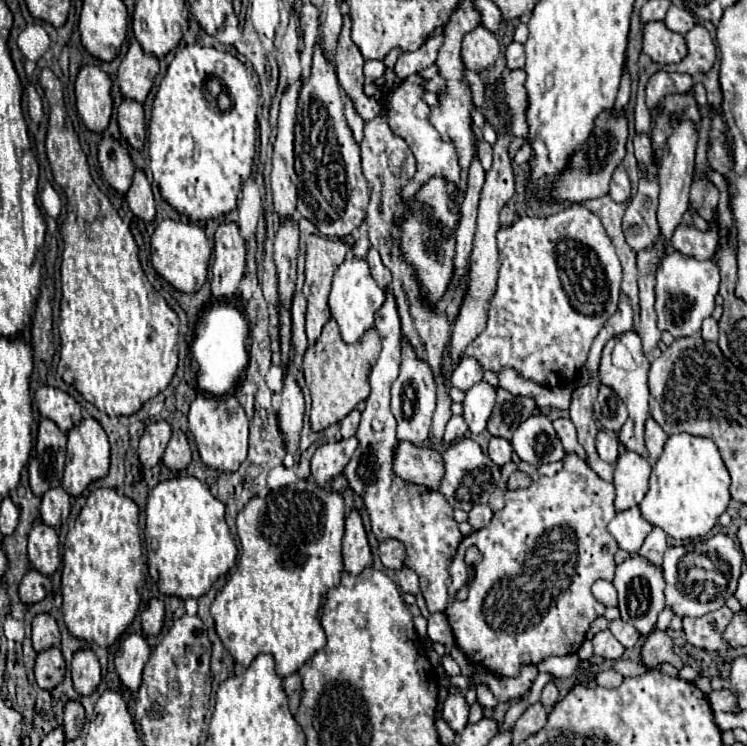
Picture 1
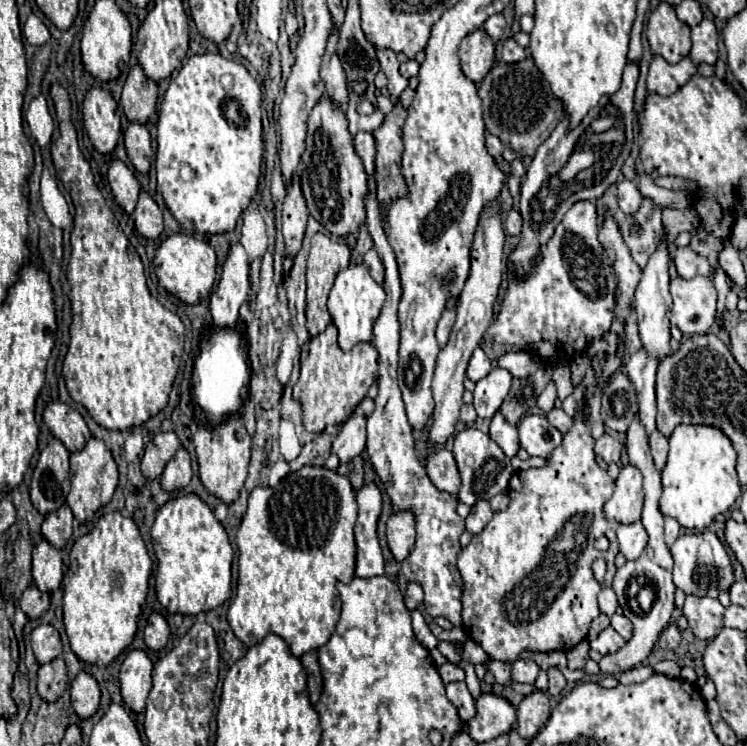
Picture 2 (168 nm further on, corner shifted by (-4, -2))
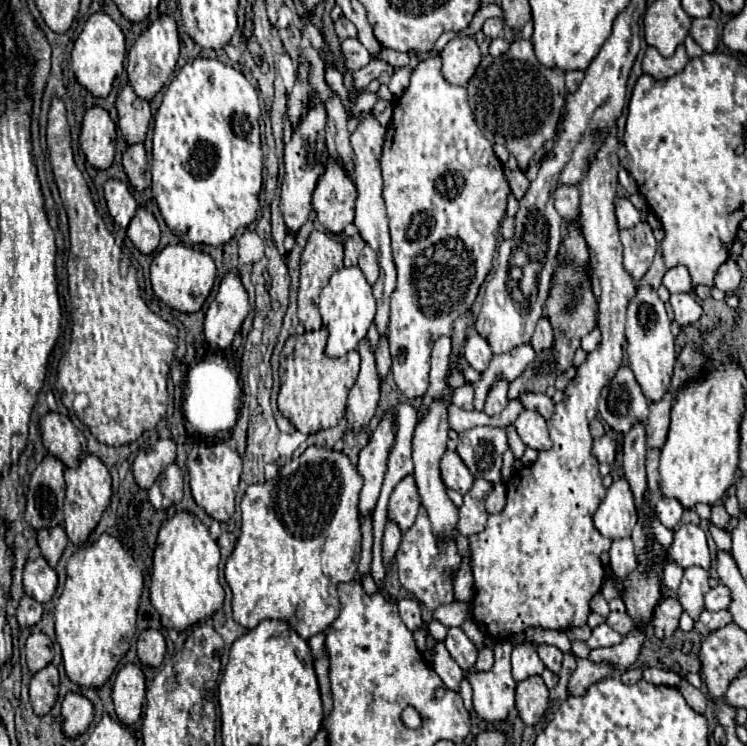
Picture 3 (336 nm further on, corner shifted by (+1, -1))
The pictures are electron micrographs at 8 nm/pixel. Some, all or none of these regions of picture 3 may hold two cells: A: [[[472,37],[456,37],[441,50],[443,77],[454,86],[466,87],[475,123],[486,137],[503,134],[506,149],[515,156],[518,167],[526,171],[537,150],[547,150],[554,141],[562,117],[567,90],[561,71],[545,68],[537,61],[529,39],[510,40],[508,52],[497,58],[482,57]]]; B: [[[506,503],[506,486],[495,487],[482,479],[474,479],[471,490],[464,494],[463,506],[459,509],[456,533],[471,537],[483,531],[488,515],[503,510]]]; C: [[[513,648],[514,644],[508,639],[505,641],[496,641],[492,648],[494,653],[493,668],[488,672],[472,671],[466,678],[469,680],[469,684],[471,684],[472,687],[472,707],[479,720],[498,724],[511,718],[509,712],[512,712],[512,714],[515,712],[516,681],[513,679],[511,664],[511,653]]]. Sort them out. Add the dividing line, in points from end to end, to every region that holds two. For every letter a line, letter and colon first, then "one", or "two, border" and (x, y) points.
A: two, border (482, 57), (474, 72), (466, 86)
B: two, border (493, 486), (485, 497), (485, 510), (488, 514)
C: one

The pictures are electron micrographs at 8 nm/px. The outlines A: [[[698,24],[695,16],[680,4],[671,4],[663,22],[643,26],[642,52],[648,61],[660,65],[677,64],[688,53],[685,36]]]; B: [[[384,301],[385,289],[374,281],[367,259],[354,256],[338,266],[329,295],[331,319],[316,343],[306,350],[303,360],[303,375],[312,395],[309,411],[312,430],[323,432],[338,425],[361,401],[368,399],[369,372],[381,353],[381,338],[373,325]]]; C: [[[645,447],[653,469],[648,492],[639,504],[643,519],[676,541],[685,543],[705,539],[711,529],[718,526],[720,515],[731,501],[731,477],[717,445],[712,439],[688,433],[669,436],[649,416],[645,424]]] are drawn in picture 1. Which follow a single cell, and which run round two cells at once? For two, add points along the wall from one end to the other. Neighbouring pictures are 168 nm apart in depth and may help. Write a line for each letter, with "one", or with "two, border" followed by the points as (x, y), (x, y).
A: two, border (663, 21), (668, 28), (684, 36)
B: two, border (331, 318), (337, 323), (341, 337), (348, 343), (354, 342), (368, 328), (372, 328)
C: two, border (669, 436), (665, 440), (662, 452), (653, 466)

